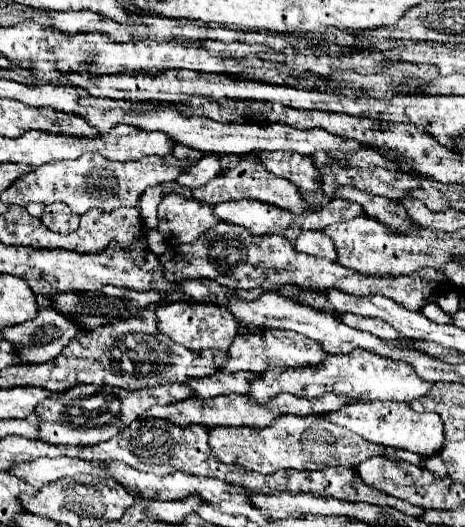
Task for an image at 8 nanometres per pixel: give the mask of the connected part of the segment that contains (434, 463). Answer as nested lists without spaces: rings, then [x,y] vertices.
[[[430,456],[430,458],[426,458],[424,460],[424,468],[426,470],[430,470],[434,476],[438,476],[438,478],[446,478],[448,476],[448,472],[446,472],[446,464],[442,462],[442,458],[438,458],[438,456]]]

